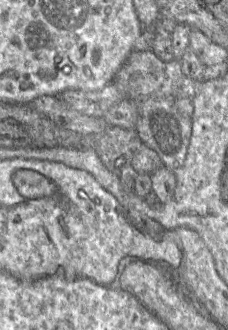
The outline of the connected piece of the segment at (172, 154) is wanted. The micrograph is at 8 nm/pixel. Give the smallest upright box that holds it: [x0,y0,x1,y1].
[113,50,192,171]

